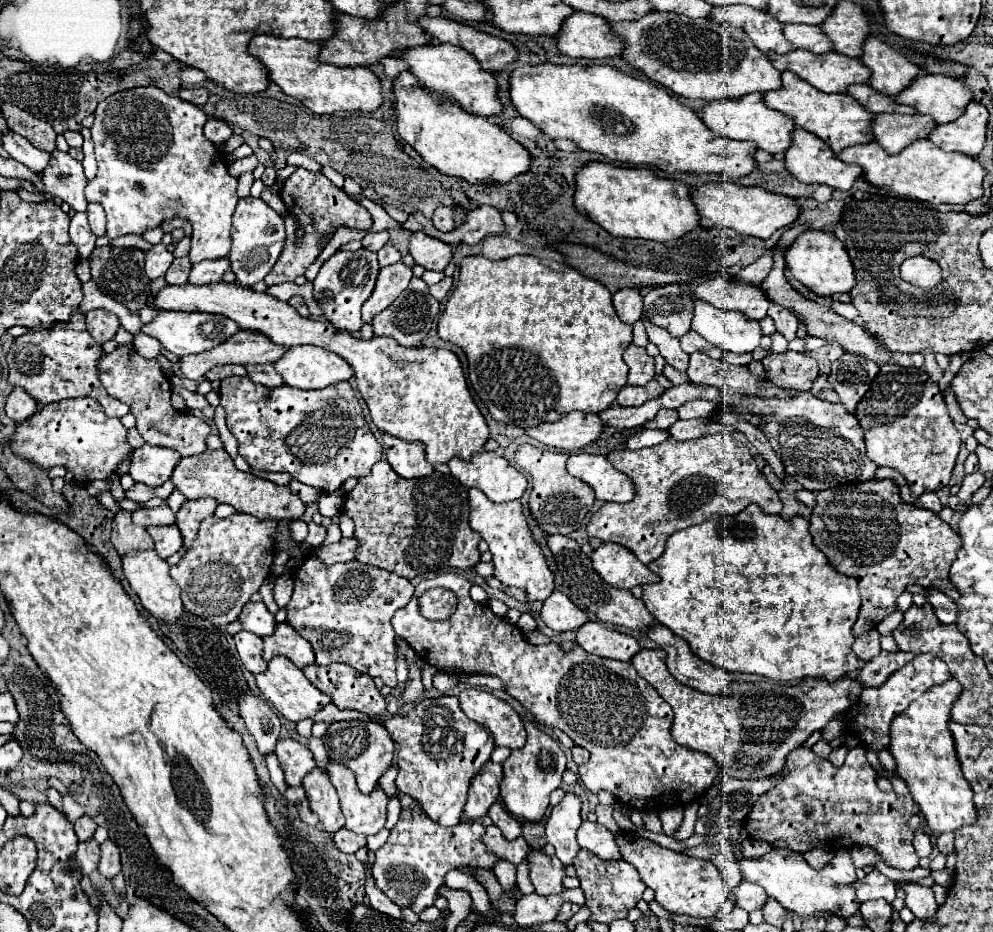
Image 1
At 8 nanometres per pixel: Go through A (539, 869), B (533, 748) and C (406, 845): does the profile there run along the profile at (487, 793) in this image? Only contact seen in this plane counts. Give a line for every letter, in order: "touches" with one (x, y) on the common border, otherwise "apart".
A: apart
B: touches (500, 782)
C: touches (473, 820)

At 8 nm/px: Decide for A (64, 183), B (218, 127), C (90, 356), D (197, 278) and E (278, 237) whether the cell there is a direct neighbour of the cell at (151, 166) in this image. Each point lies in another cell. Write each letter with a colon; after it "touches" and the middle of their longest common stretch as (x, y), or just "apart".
A: touches (84, 193)
B: touches (204, 133)
C: apart
D: touches (211, 259)
E: touches (231, 228)

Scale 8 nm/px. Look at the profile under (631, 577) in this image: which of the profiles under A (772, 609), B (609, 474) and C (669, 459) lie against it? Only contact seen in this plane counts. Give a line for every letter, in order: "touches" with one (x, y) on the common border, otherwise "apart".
A: touches (652, 572)
B: apart
C: touches (628, 550)

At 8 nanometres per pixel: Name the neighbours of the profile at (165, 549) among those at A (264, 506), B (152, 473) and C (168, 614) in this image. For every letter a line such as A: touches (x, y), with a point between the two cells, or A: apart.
A: apart
B: apart
C: touches (158, 554)

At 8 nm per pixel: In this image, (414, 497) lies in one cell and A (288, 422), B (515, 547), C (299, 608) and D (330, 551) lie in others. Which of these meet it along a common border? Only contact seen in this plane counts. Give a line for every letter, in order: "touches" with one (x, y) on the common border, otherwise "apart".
A: touches (370, 469)
B: touches (468, 517)
C: touches (383, 569)
D: touches (356, 547)

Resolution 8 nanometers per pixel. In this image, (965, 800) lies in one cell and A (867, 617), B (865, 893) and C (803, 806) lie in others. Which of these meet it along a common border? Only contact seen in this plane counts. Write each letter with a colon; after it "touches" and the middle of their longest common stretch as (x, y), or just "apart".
A: apart
B: apart
C: touches (915, 801)

